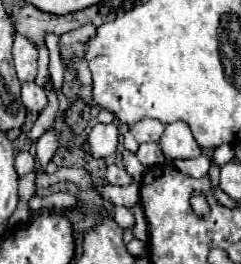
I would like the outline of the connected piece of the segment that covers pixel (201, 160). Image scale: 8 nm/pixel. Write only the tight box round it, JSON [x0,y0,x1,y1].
[173,153,209,177]

